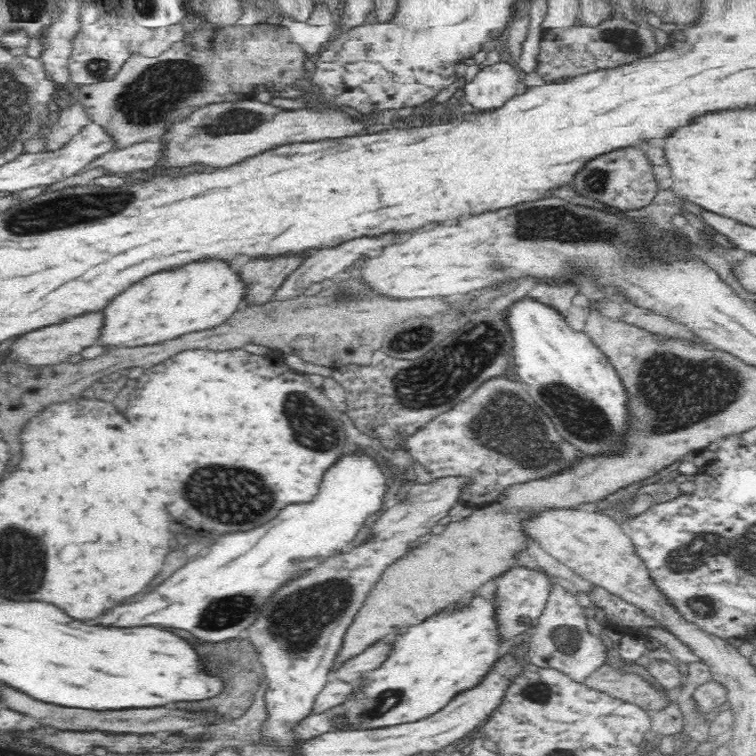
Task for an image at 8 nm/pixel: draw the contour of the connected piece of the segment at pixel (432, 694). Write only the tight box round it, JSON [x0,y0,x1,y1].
[296,595,500,742]

